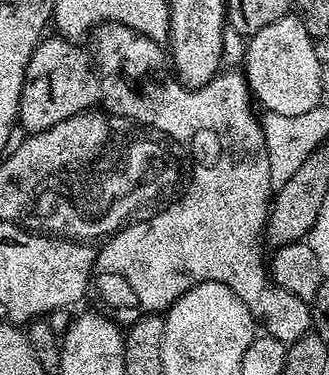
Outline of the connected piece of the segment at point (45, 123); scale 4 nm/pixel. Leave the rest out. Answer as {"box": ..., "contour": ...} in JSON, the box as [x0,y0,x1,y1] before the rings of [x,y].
{"box":[17,23,313,345],"contour":[[[102,23],[92,32],[93,59],[83,48],[77,47],[81,45],[76,42],[64,37],[49,38],[42,38],[37,44],[35,53],[31,53],[31,61],[27,61],[23,77],[17,117],[26,132],[46,131],[67,117],[102,107],[108,114],[130,119],[138,127],[153,127],[163,132],[177,142],[184,154],[186,151],[193,158],[193,180],[189,183],[189,192],[182,199],[175,200],[170,207],[163,208],[149,220],[124,224],[99,247],[91,283],[95,291],[97,287],[98,297],[110,307],[108,310],[112,318],[118,324],[128,325],[142,315],[168,312],[173,303],[179,301],[183,293],[195,289],[195,285],[215,281],[227,285],[227,289],[243,301],[254,320],[260,326],[262,323],[264,332],[276,340],[288,345],[310,334],[313,326],[310,304],[272,283],[266,258],[261,257],[265,220],[269,217],[275,188],[271,181],[271,161],[267,157],[261,119],[253,116],[255,100],[244,74],[237,69],[225,69],[202,87],[186,89],[169,71],[168,75],[161,68],[157,60],[158,48],[122,23]]]}

